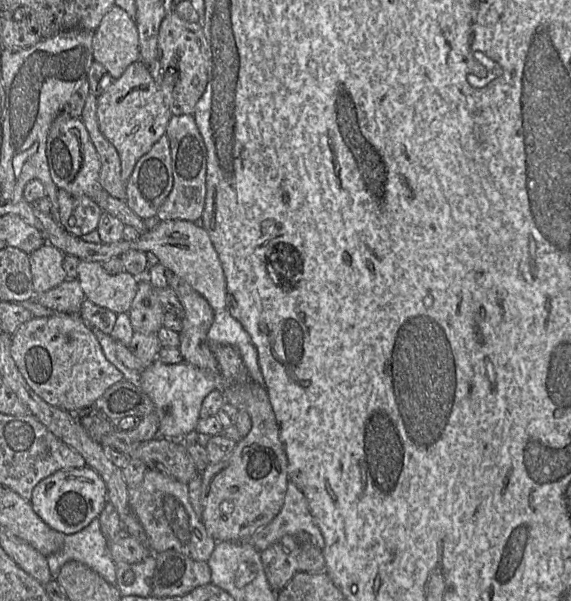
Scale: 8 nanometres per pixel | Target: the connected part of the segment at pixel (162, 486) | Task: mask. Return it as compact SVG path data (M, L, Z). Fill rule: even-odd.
M148 469L142 482L128 488L130 511L137 517L147 535L147 547L155 555L167 550L177 551L195 561L207 562L216 541L207 533L200 517L189 501L188 484Z

